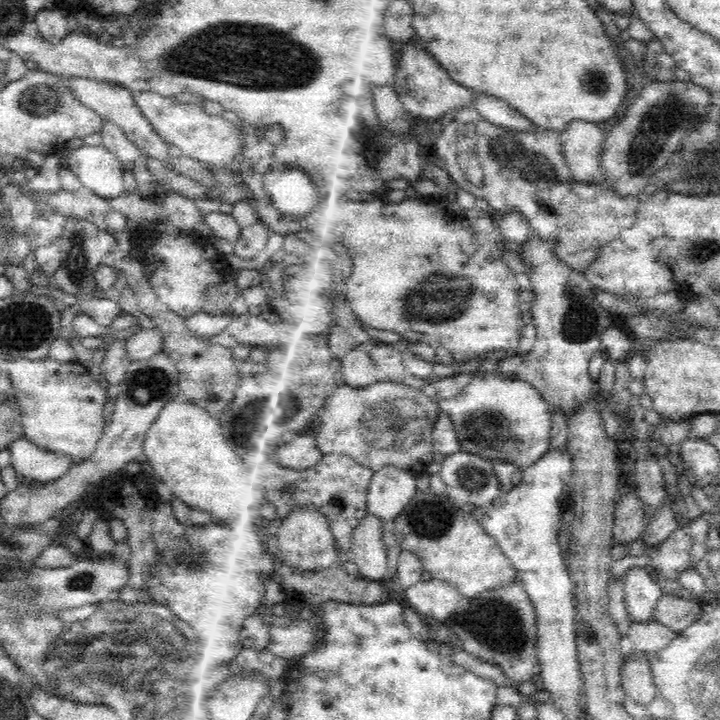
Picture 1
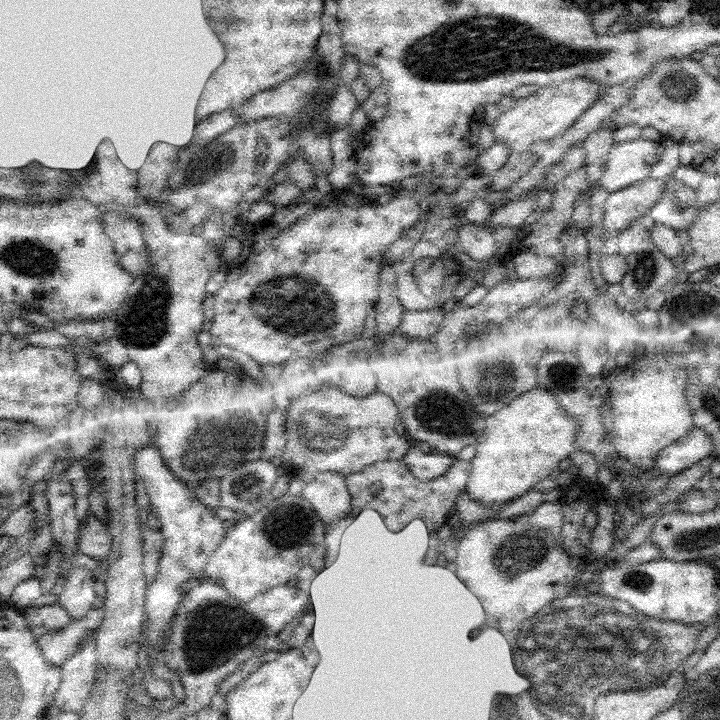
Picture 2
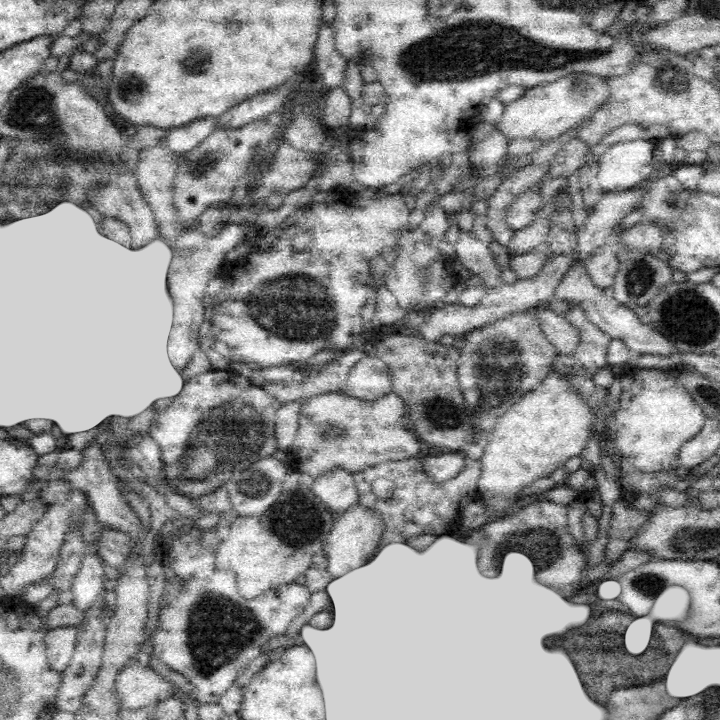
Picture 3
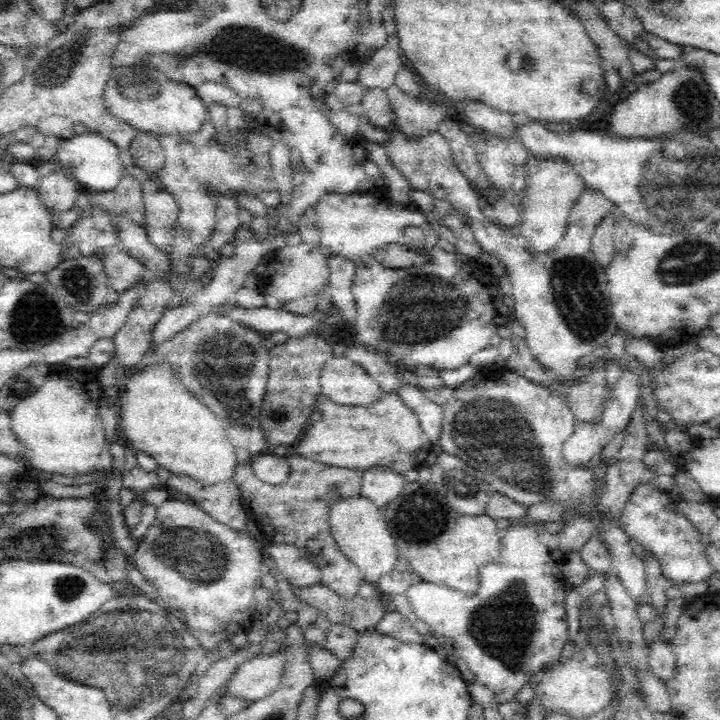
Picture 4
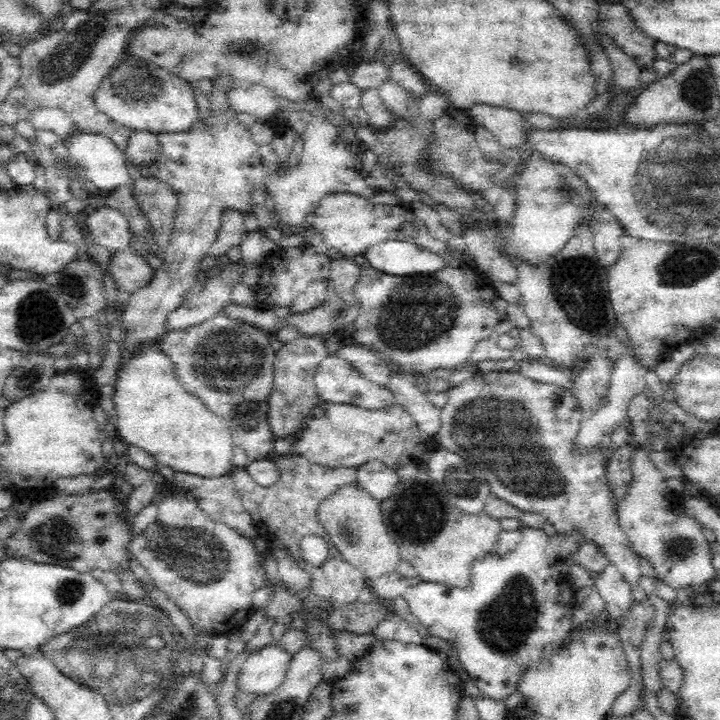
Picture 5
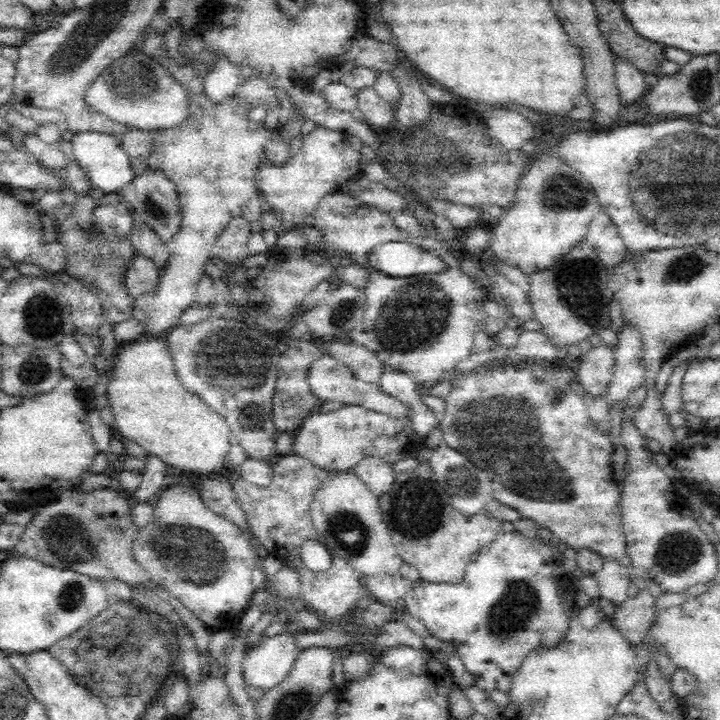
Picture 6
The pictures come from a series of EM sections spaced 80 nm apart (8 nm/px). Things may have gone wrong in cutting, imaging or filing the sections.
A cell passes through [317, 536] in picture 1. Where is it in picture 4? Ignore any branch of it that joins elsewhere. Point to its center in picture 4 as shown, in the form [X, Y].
[297, 565]

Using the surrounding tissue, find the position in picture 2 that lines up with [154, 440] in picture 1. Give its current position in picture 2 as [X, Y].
[557, 434]

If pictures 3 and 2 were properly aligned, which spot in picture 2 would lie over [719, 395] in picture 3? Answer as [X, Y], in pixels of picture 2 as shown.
[713, 396]

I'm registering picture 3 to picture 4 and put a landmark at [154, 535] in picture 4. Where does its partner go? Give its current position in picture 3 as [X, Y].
[565, 535]

